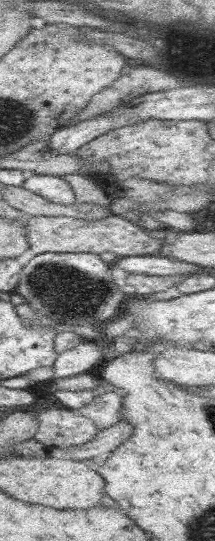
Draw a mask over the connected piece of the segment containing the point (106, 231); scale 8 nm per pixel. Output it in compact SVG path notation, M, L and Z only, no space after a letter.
M112 214L105 220L86 220L75 217L59 218L45 215L29 216L25 227L30 237L31 250L36 254L44 252L90 252L103 254L113 252L117 259L121 256L157 255L167 243L169 236L147 231L141 226L126 220L124 216Z

